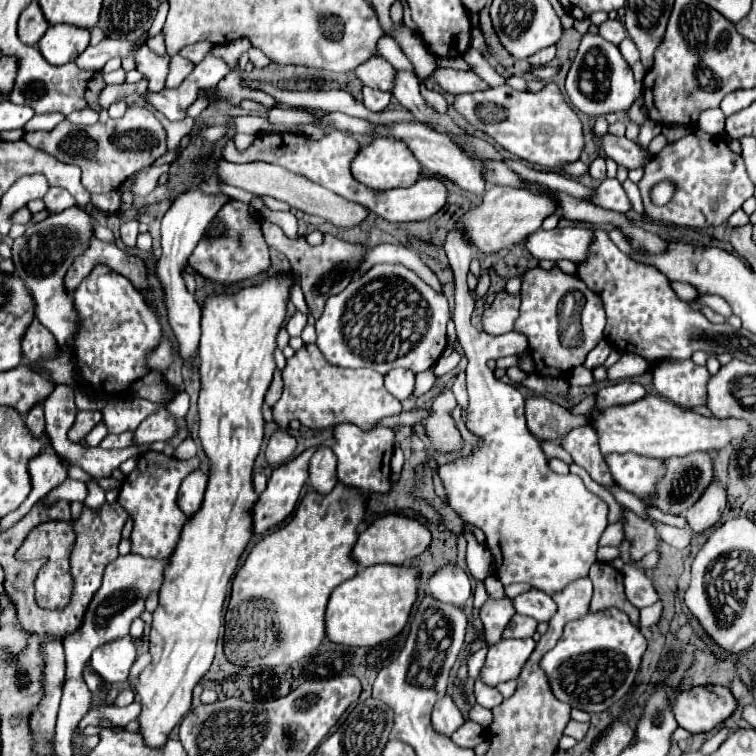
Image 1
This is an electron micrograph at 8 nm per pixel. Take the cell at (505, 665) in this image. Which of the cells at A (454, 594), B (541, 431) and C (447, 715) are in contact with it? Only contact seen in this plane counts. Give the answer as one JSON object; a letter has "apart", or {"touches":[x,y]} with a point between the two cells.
{"A":"apart","B":"apart","C":"apart"}

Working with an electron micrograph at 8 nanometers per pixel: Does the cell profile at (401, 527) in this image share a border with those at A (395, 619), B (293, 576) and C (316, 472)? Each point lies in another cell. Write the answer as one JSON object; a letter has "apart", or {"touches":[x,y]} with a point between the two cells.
{"A":{"touches":[384,563]},"B":{"touches":[352,550]},"C":"apart"}

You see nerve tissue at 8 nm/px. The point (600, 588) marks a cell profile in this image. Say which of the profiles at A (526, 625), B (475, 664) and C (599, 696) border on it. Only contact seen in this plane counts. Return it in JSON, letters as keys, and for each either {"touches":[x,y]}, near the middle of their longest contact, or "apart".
{"A":"apart","B":"apart","C":{"touches":[619,610]}}

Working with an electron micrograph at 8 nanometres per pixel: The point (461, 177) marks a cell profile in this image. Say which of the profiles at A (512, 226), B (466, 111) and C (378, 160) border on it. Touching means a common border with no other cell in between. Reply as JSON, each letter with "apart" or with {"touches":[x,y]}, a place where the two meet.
{"A":{"touches":[484,192]},"B":"apart","C":{"touches":[405,144]}}

